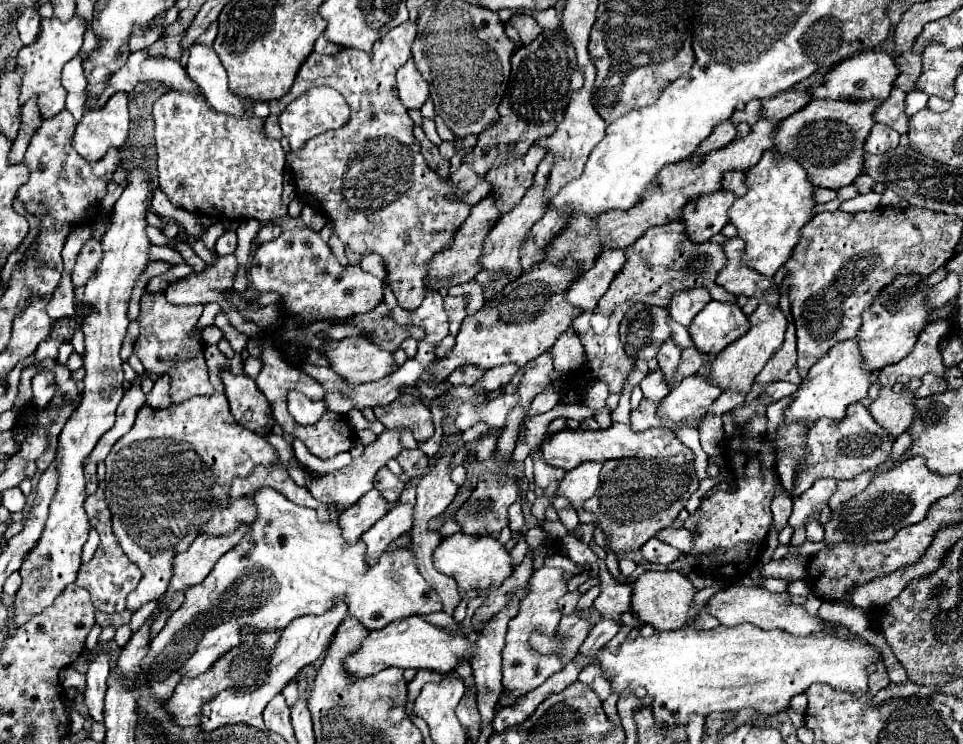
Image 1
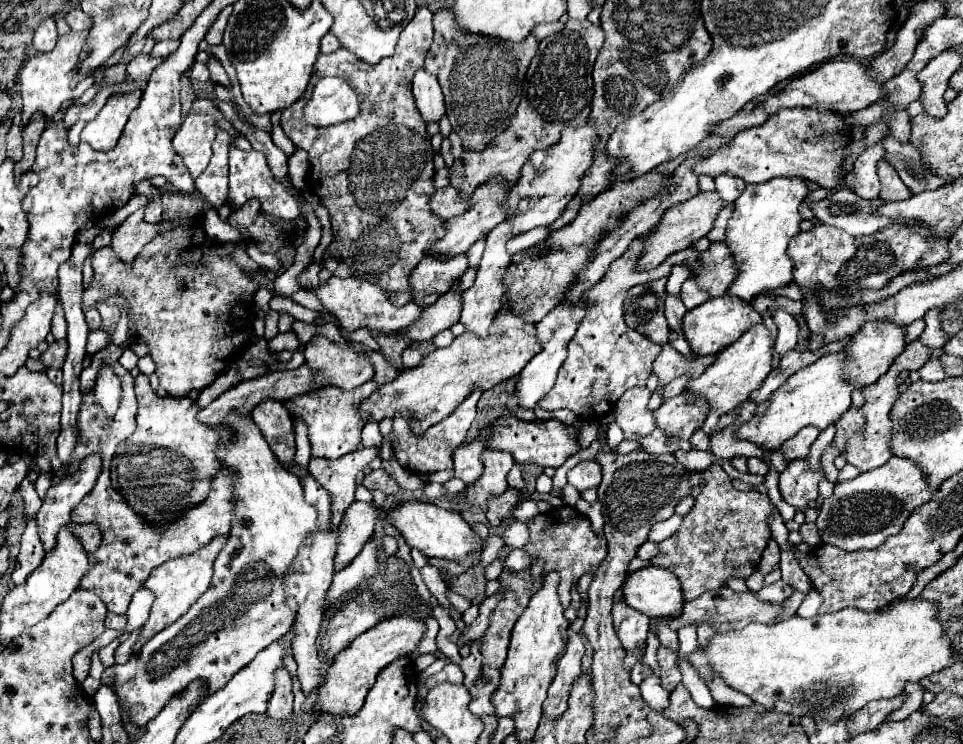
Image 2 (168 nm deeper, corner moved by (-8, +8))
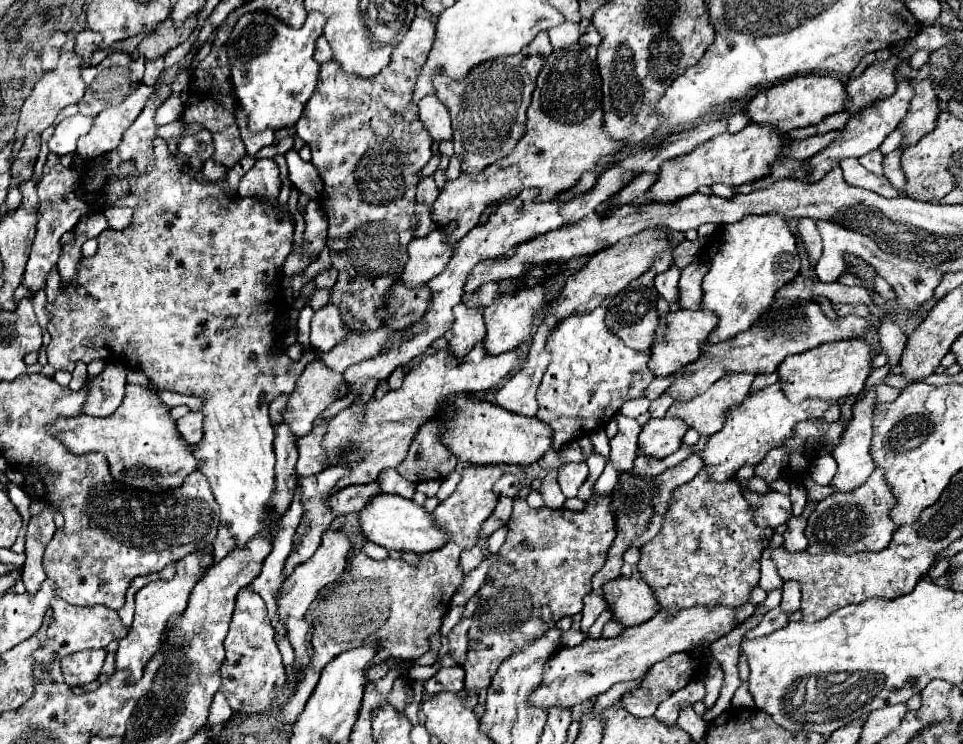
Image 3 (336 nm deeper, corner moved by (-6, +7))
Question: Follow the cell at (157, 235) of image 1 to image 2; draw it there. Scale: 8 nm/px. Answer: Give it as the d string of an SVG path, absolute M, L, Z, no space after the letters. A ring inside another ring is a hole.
M152 188L152 202L146 206L144 214L146 214L146 222L152 222L152 224L160 222L160 218L162 218L162 202L160 202L160 190L158 188Z

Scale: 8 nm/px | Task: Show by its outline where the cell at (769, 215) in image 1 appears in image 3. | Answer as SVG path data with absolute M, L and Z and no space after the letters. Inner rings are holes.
M766 213L766 215L746 215L742 221L724 225L722 233L722 247L714 255L712 265L708 275L704 277L704 299L702 299L702 309L718 313L718 329L714 335L710 335L710 343L720 343L730 337L736 337L738 333L750 329L754 321L760 319L760 315L772 305L774 293L790 283L796 275L800 273L800 257L796 251L796 241L794 235L788 227L788 217L782 213Z

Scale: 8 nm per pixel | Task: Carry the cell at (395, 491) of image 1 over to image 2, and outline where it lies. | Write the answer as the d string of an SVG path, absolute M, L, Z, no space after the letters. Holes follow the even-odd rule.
M382 468L372 470L368 476L364 476L362 486L366 486L368 490L382 490L386 496L396 494L396 492L400 490L400 488L398 488L398 484L390 478L390 474L388 474L388 472L384 472Z

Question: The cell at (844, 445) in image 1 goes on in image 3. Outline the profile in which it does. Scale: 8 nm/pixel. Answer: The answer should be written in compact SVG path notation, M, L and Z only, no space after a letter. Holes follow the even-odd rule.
M743 490L743 496L750 501L750 505L756 511L756 521L760 525L770 525L774 529L786 523L792 517L792 505L788 495L777 493L766 493L756 495L756 492ZM774 497L777 497L774 503ZM777 505L777 508L776 508Z

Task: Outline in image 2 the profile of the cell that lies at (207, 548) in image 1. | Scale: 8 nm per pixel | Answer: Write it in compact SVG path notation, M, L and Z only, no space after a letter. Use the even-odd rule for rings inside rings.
M216 536L210 544L206 544L198 552L194 552L190 556L182 556L182 558L168 560L166 564L162 564L162 566L158 566L158 568L152 570L152 574L144 582L144 588L150 590L156 600L152 604L150 618L142 626L140 636L138 636L136 644L132 646L132 654L138 654L142 650L142 646L152 636L156 636L158 632L162 632L168 624L172 624L172 620L178 620L180 616L184 616L184 612L202 596L202 592L208 590L210 580L212 580L212 564L214 564L214 560L216 560L216 556L222 550L222 546L224 546L226 540L228 540L228 536Z

